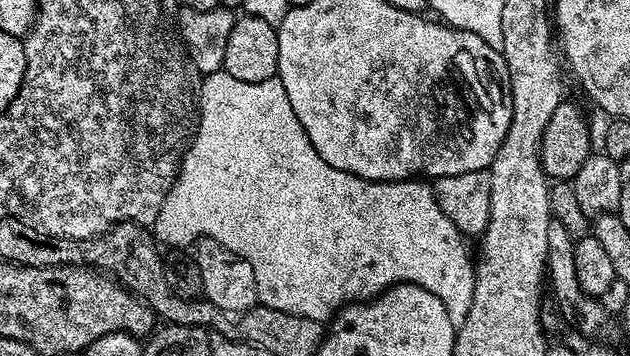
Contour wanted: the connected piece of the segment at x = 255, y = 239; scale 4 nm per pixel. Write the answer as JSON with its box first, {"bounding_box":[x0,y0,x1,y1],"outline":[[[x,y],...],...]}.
{"bounding_box":[154,70,476,325],"outline":[[[218,70],[212,75],[203,76],[198,92],[198,126],[195,128],[194,134],[190,140],[190,146],[184,152],[184,158],[180,160],[180,171],[176,175],[176,179],[172,183],[170,193],[166,197],[166,201],[162,201],[162,209],[158,213],[154,224],[154,235],[161,244],[169,243],[174,249],[184,249],[180,247],[191,248],[197,239],[213,239],[222,245],[226,245],[226,249],[230,249],[230,253],[234,253],[238,257],[242,257],[250,265],[250,269],[254,269],[254,281],[258,281],[258,300],[263,306],[270,309],[278,309],[282,313],[294,313],[302,317],[310,317],[314,321],[324,323],[331,320],[336,312],[347,307],[349,303],[357,301],[367,301],[377,295],[381,295],[389,287],[395,283],[413,283],[422,289],[426,289],[430,293],[434,293],[434,297],[438,297],[438,301],[442,301],[442,305],[446,305],[446,313],[450,317],[450,321],[459,325],[466,317],[466,313],[470,313],[470,305],[474,301],[474,281],[476,280],[476,269],[474,266],[473,256],[468,256],[468,247],[465,236],[454,225],[454,221],[450,221],[450,217],[446,217],[446,213],[442,213],[442,209],[438,209],[438,201],[434,197],[434,193],[429,184],[424,181],[401,181],[398,183],[370,183],[367,181],[358,181],[355,175],[346,173],[342,169],[334,169],[334,165],[326,165],[326,161],[322,161],[322,157],[318,157],[318,149],[314,149],[314,145],[310,145],[310,137],[306,137],[306,129],[302,129],[302,121],[298,121],[298,117],[294,117],[294,108],[290,105],[290,97],[286,97],[286,89],[282,89],[282,81],[279,77],[259,81],[251,84],[245,81],[238,81],[232,77],[226,70]]]}

